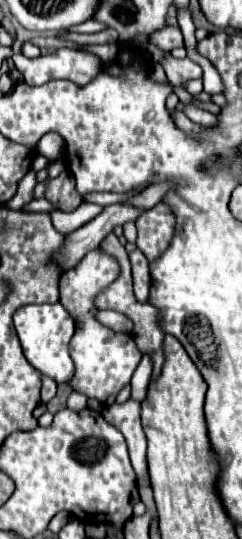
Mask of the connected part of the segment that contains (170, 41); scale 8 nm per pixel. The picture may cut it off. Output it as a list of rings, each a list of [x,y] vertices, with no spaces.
[[[169,26],[167,30],[161,30],[157,34],[153,34],[153,38],[149,38],[151,44],[163,48],[163,50],[173,50],[173,48],[179,48],[183,46],[183,40],[181,40],[181,30],[177,26]]]

